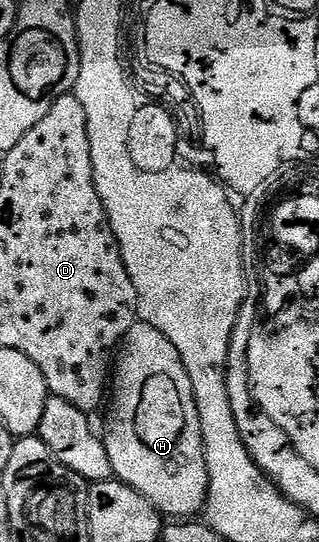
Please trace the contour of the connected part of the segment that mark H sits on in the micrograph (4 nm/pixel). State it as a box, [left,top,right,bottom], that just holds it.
[102,320,209,519]

